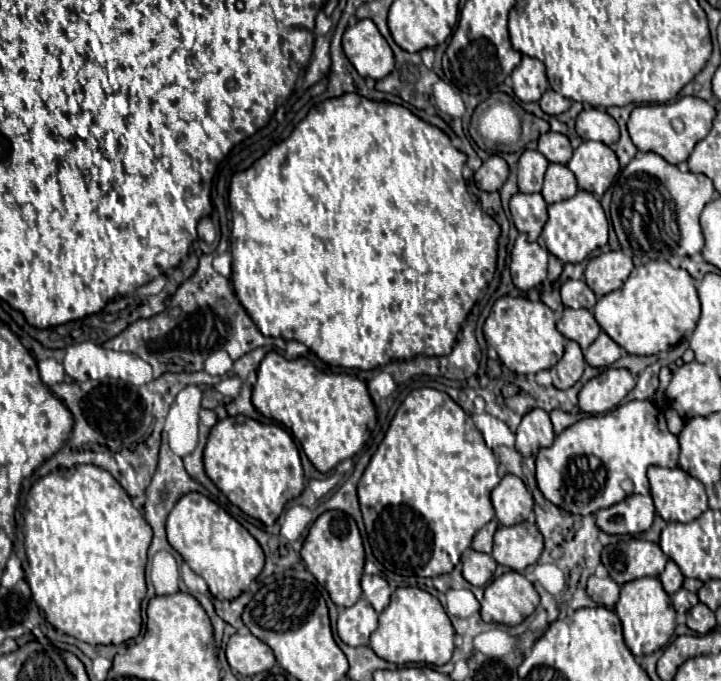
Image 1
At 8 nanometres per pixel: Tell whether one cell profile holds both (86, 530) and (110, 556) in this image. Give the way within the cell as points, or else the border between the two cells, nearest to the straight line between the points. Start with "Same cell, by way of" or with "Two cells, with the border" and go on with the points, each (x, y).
Same cell, by way of (110, 535)

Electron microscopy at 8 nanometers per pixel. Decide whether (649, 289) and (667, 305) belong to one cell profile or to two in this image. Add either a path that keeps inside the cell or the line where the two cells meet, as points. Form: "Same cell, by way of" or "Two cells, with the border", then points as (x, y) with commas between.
Same cell, by way of (655, 300)

